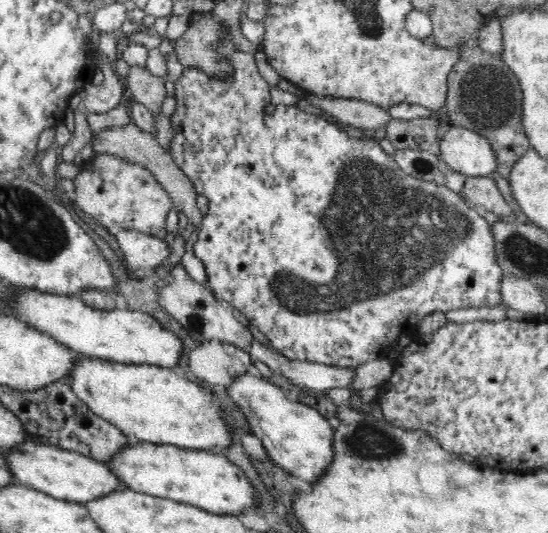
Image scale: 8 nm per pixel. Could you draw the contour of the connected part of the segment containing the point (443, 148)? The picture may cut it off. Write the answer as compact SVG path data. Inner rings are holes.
M449 125L435 150L448 168L468 177L490 177L498 166L490 141L464 127Z

